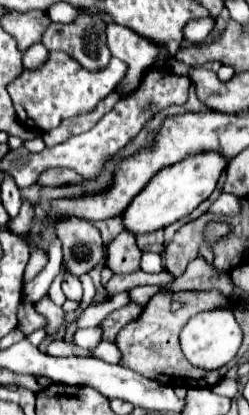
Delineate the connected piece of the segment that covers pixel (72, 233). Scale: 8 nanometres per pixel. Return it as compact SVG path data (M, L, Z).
M50 215L50 221L56 229L56 235L62 239L64 263L74 275L84 275L94 269L104 257L104 243L96 227L88 221L68 217L56 219Z

